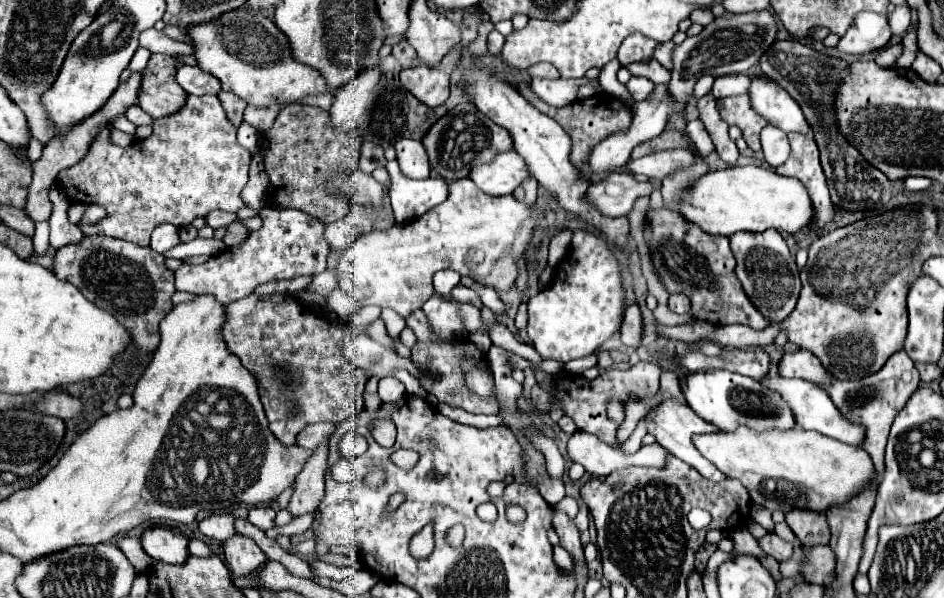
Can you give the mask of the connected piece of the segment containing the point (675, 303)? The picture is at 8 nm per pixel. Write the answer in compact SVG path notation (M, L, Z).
M670 295L668 307L674 313L688 313L690 311L690 301L686 299L686 295Z

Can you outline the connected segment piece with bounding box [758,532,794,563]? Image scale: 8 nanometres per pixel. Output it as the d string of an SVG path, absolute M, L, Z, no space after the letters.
M767 533L761 539L758 539L759 546L768 553L768 555L772 555L776 561L786 561L786 559L790 559L790 555L792 555L792 549L794 549L794 545L792 543L786 543L786 541L782 541L778 535L773 533Z

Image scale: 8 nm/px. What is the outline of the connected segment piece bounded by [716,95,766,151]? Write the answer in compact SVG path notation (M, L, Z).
M748 95L718 99L716 107L720 111L720 117L728 125L738 125L742 129L748 147L752 151L760 151L760 131L766 125L766 119L762 119L758 113L754 113L754 109L750 107Z

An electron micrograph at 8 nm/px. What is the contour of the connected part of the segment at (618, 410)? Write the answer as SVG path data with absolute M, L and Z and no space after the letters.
M612 399L612 401L608 403L608 417L614 419L616 425L622 425L622 423L624 423L624 407L622 407L616 399Z

